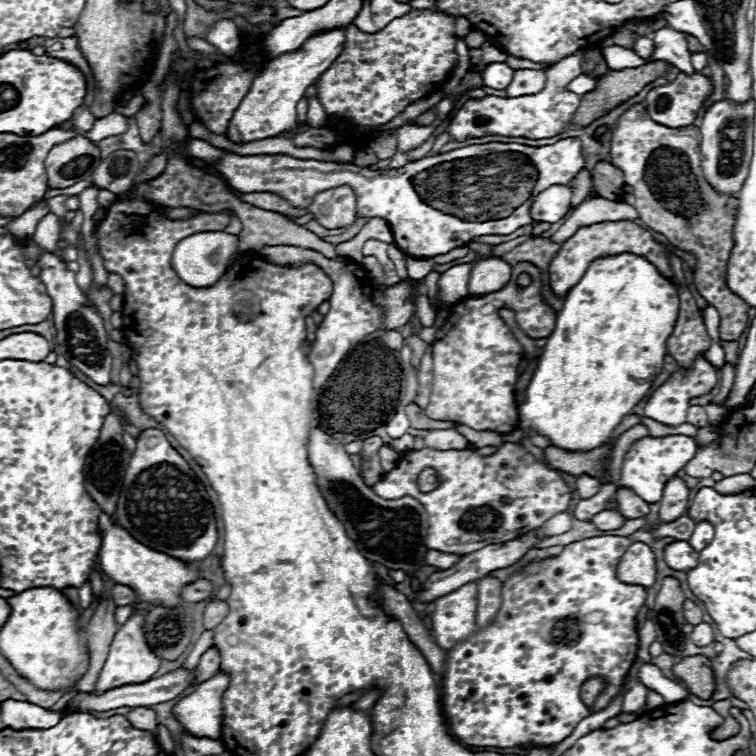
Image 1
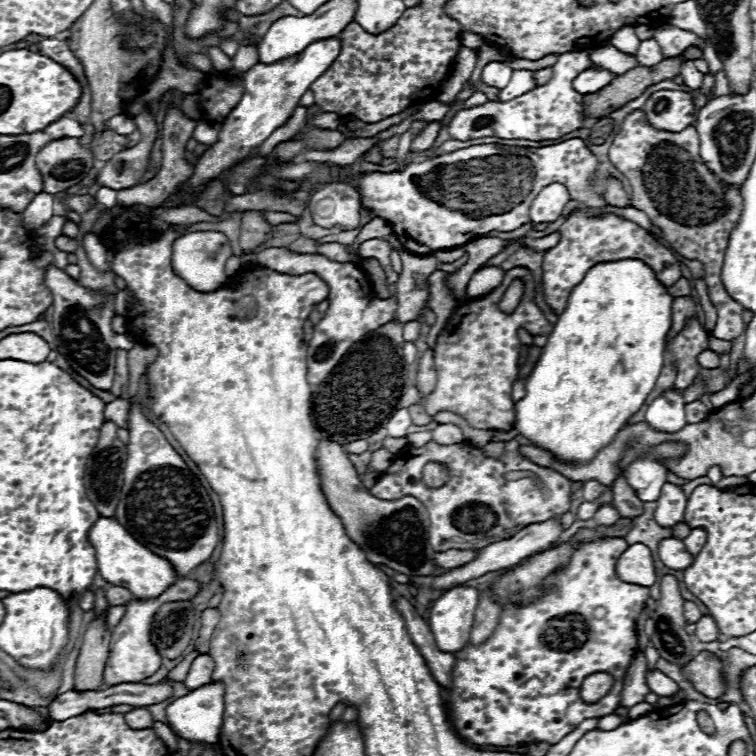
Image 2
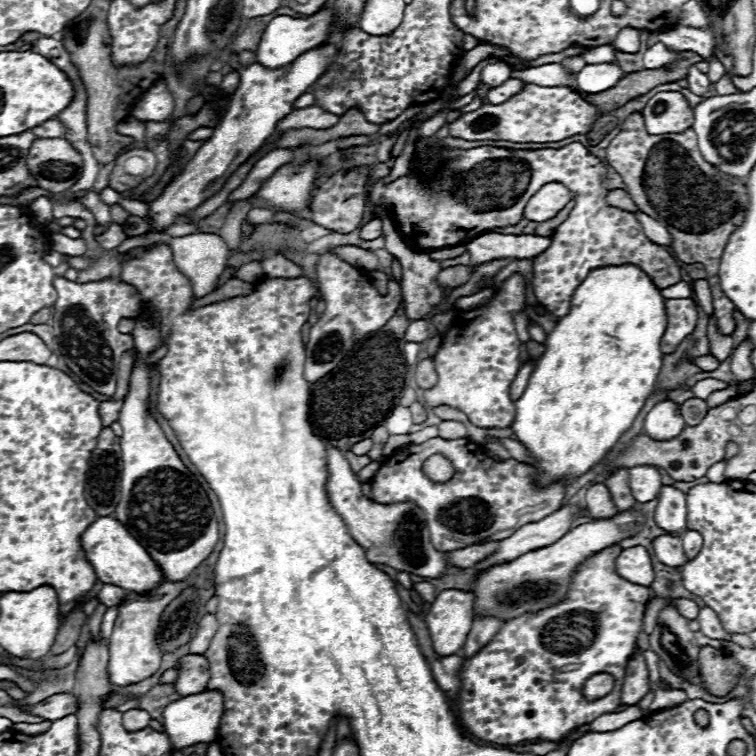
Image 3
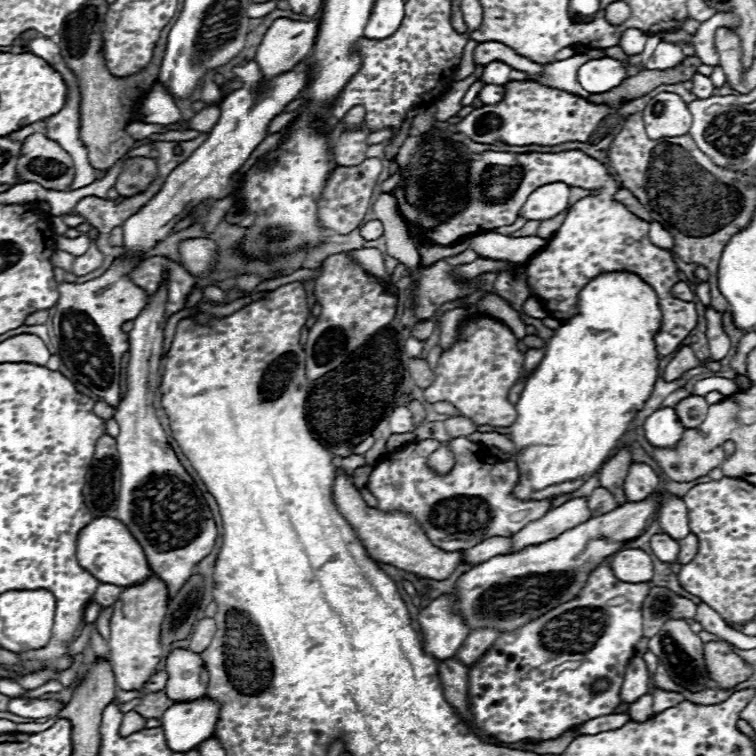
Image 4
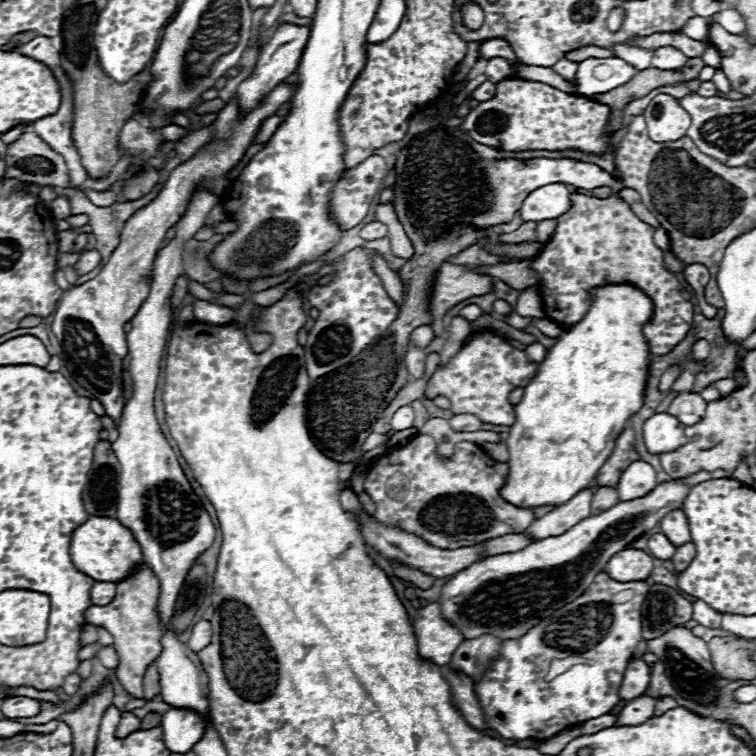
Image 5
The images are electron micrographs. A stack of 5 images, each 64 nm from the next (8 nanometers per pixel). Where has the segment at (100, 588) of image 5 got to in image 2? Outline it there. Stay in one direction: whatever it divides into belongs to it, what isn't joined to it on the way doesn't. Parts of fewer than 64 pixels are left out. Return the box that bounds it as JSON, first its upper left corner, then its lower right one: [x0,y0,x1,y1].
[106,586,134,606]

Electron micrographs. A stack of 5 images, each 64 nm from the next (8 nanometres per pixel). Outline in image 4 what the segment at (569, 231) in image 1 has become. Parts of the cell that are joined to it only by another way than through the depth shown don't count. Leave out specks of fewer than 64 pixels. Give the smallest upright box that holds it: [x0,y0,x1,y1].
[470,222,674,264]

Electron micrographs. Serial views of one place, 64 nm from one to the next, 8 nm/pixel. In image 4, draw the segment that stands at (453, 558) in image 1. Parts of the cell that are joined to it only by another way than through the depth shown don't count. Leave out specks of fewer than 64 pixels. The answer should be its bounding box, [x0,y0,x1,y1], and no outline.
[464,536,510,564]

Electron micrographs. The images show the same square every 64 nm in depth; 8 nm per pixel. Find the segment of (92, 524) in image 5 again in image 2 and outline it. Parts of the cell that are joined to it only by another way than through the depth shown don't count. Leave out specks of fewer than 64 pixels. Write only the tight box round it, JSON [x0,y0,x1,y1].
[90,516,180,600]

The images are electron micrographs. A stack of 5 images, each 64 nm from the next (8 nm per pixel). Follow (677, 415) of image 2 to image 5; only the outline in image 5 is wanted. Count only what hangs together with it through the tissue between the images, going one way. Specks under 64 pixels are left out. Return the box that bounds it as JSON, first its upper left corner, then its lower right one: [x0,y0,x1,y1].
[644,412,686,454]

